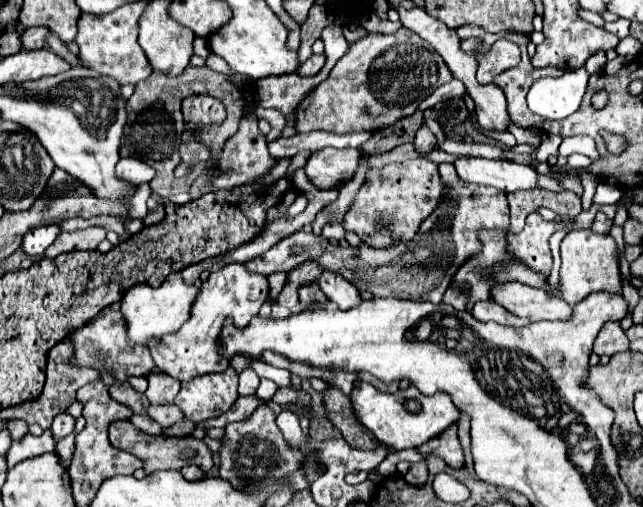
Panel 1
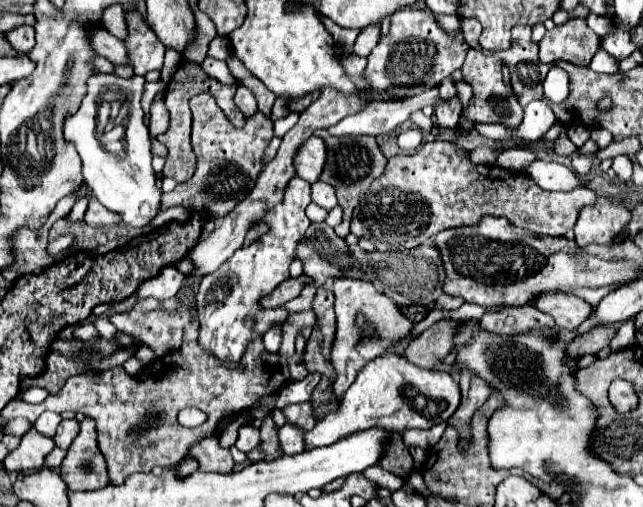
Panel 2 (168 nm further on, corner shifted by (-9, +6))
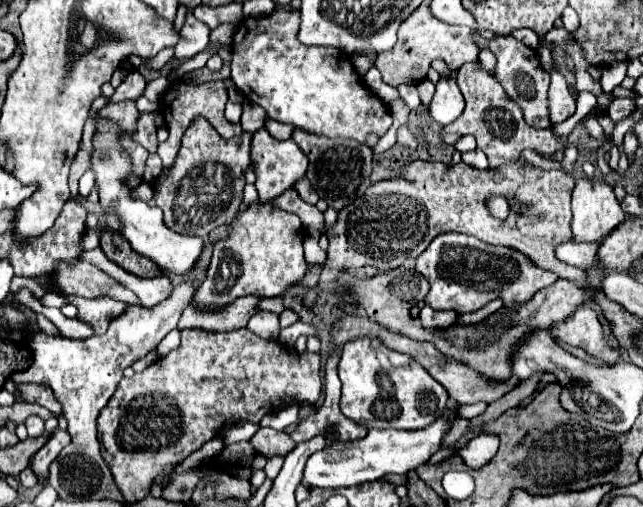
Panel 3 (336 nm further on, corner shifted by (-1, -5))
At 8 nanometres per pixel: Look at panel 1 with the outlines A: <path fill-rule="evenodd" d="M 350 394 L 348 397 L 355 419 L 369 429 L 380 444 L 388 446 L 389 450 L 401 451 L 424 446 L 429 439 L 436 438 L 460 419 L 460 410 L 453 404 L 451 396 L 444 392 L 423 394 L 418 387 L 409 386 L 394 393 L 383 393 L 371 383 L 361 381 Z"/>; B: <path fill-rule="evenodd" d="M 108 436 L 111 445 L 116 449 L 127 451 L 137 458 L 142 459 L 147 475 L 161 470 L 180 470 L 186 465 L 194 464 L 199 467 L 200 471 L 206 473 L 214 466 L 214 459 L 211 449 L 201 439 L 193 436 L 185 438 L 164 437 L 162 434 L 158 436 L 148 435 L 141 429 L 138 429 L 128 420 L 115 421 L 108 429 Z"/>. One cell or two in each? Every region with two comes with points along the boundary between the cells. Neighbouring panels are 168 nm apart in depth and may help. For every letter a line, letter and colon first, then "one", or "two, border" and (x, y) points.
A: one
B: one

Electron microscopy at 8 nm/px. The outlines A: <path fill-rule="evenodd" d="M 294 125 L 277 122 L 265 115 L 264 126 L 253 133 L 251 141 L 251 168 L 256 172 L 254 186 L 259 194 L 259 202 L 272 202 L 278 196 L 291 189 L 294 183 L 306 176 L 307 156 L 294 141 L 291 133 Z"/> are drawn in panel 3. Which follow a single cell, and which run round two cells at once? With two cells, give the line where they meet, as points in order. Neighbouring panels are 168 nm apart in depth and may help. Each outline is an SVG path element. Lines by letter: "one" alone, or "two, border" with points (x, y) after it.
A: two, border (263, 126), (279, 140), (290, 139)

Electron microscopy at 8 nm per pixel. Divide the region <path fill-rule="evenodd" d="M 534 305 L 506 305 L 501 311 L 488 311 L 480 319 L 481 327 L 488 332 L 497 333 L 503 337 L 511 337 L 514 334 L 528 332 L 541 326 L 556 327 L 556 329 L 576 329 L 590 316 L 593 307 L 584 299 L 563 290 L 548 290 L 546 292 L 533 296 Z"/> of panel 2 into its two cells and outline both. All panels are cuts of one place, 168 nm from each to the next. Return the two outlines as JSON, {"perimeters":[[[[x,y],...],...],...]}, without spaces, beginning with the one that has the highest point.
{"perimeters":[[[[548,290],[536,294],[533,299],[533,307],[549,315],[556,329],[576,329],[593,311],[584,299],[563,290]]],[[[506,305],[501,311],[488,311],[480,319],[481,327],[503,337],[528,332],[541,326],[555,327],[555,321],[533,305]]]]}

